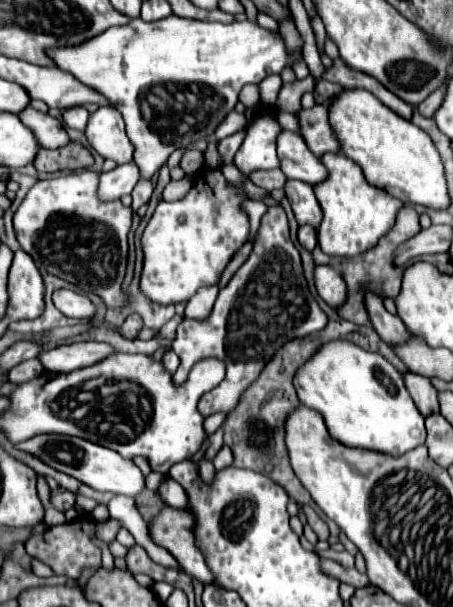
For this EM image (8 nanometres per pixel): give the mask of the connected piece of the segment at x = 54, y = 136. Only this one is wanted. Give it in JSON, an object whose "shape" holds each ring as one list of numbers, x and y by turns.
{"shape":[[24,109,20,113,22,123,34,131,34,135,40,139,40,145,44,149,56,149,56,147,66,147,70,143,68,133,64,131,62,123,48,113,40,113,34,109]]}

